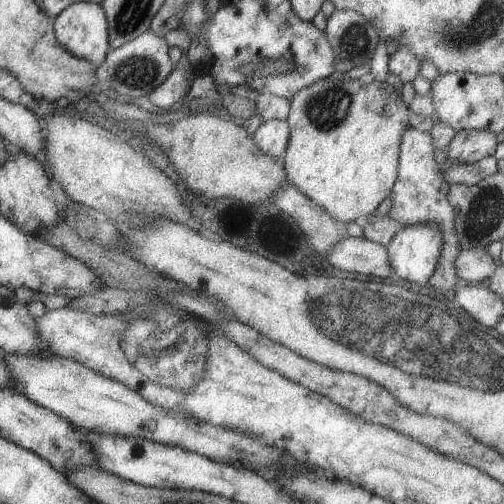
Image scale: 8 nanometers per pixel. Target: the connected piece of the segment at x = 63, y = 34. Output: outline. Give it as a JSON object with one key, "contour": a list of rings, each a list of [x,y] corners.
{"contour":[[[75,2],[67,6],[53,22],[55,22],[53,30],[55,30],[57,42],[75,58],[87,60],[87,64],[93,64],[95,72],[101,72],[101,66],[109,54],[109,22],[101,4]]]}

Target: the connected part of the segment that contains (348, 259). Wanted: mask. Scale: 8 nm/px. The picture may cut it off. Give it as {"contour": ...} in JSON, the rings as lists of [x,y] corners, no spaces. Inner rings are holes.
{"contour":[[[341,238],[331,246],[325,260],[339,270],[357,272],[363,276],[379,276],[379,278],[395,278],[395,272],[389,266],[387,248],[371,242],[367,238]]]}

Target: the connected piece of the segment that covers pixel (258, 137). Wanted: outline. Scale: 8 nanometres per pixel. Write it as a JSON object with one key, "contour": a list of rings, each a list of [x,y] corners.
{"contour":[[[279,120],[263,122],[253,134],[253,142],[263,154],[267,154],[267,156],[275,158],[279,164],[283,164],[285,148],[289,144],[289,124],[287,124],[287,120],[283,120],[283,122],[279,122]]]}

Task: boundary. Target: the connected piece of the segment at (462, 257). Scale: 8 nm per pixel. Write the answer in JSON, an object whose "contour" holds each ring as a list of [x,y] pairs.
{"contour":[[[471,250],[471,252],[459,252],[455,258],[455,272],[459,276],[461,284],[477,284],[481,280],[489,280],[495,272],[493,260],[487,256],[487,250]]]}

